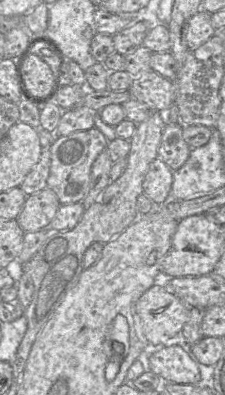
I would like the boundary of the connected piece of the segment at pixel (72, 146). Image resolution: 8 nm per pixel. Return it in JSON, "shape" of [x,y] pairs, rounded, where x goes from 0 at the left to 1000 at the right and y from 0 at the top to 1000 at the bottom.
{"shape":[[[413,322],[253,347],[222,370],[222,430],[209,473],[236,481],[271,519],[360,511],[400,463],[404,425],[436,392],[471,377],[484,354]]]}

